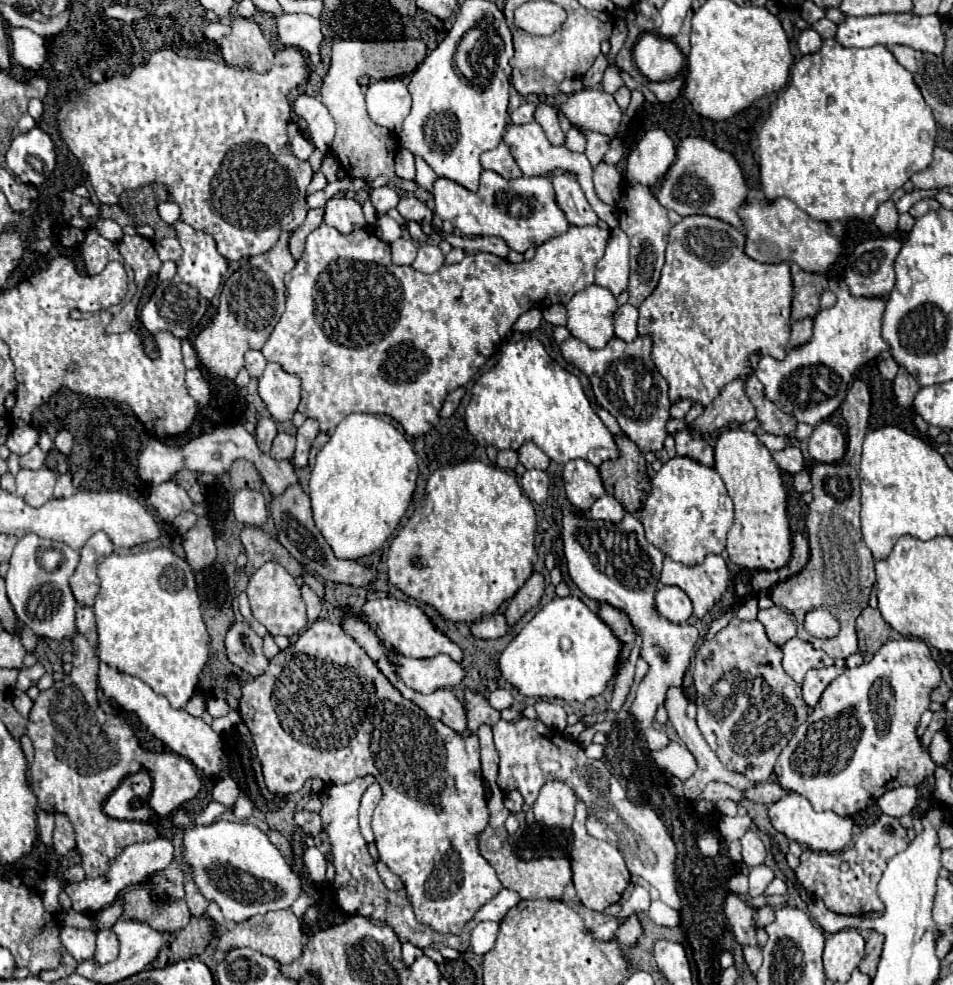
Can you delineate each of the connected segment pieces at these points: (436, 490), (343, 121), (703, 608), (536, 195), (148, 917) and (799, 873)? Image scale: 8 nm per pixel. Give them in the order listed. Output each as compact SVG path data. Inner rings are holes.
M462 462L462 464L456 464L456 466L444 466L444 468L438 468L428 478L422 506L418 506L414 510L408 524L398 532L398 536L390 544L390 550L388 550L388 576L390 576L390 582L396 588L400 588L406 596L412 596L412 598L436 608L446 620L474 622L474 620L478 620L482 616L488 616L488 614L496 612L500 608L500 604L504 600L512 598L516 594L516 590L532 576L532 568L534 568L534 562L538 558L536 548L534 548L534 534L536 534L536 512L534 512L534 506L532 506L530 498L520 490L514 474L498 466L484 464L484 462Z
M419 39L384 40L384 42L364 42L364 40L340 40L332 46L332 64L328 74L324 76L320 100L330 110L336 122L336 138L332 142L332 154L340 160L342 168L352 178L362 178L372 182L376 176L386 174L390 184L396 184L398 178L394 174L394 154L398 152L398 144L394 134L388 128L378 126L366 112L364 94L360 90L358 78L370 76L374 80L382 78L400 78L412 74L418 64L426 56L426 44ZM392 138L392 148L388 140Z
M708 554L696 566L684 566L664 556L660 584L680 586L694 604L694 614L702 618L726 592L728 566L720 554Z
M482 170L482 176L480 176L480 188L476 192L460 186L458 182L452 182L450 178L436 178L434 182L434 200L436 200L436 208L434 212L442 218L442 220L450 220L462 234L466 236L500 236L508 242L508 246L512 250L518 250L518 252L526 252L530 246L540 246L542 242L558 236L558 234L564 234L568 230L568 220L564 218L564 212L558 208L556 200L554 200L554 190L552 190L552 184L548 178L516 178L514 182L512 180L506 180L502 178L500 174L492 172L492 170ZM512 198L520 198L520 200L526 200L528 206L530 206L530 212L528 216L510 216L508 208L510 208L510 202Z
M142 884L132 886L126 894L126 908L124 918L146 922L166 934L172 934L176 930L182 930L190 922L190 910L184 902L162 906L160 902L152 900L150 890Z
M880 816L872 826L868 826L856 842L852 842L844 852L840 854L828 854L828 852L814 852L804 850L800 856L800 866L796 868L796 878L806 888L808 894L814 898L824 900L826 908L836 914L852 914L862 916L866 912L882 912L884 902L880 902L876 894L876 886L882 878L884 866L892 856L906 850L908 836L906 828L898 822L898 818L892 816ZM848 862L848 870L842 872L840 864Z

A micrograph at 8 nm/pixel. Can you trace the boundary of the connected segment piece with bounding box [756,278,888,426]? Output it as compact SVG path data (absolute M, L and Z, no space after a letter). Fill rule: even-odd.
M842 278L830 279L829 289L836 294L836 304L832 308L820 310L814 316L812 338L806 344L788 348L784 360L776 360L772 356L762 356L760 364L756 368L756 376L764 384L764 396L770 402L774 402L780 410L784 410L786 414L792 414L796 418L796 422L806 422L810 426L816 426L818 422L826 420L840 406L840 402L846 396L846 388L848 388L848 382L852 380L852 374L862 364L876 358L880 352L888 350L888 344L880 336L880 324L882 324L882 312L884 312L886 298L854 298L848 294L846 282ZM814 364L822 364L840 376L840 380L842 380L840 392L828 400L818 402L818 404L814 402L812 406L798 406L796 400L784 400L782 398L782 380L786 376L790 376L796 368L814 366ZM804 408L812 408L812 410L804 410Z

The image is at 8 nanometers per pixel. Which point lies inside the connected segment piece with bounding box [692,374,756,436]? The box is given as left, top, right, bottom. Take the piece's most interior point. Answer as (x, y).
(733, 405)

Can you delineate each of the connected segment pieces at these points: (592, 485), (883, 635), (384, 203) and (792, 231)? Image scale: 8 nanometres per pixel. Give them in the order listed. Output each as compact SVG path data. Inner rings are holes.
M570 460L564 466L564 484L570 504L582 512L590 510L592 502L606 494L598 468L588 460Z
M868 606L856 620L856 632L858 632L860 656L868 662L876 654L876 650L890 638L892 628L884 622L878 610Z
M382 186L372 192L372 204L374 204L376 212L388 212L390 208L396 208L398 200L400 200L400 196L392 186Z
M746 198L744 206L740 206L740 220L744 224L746 230L746 246L744 252L758 260L758 262L796 262L802 270L806 272L826 272L838 258L840 252L840 240L830 236L826 230L824 222L816 222L814 218L810 218L804 210L800 210L792 200L788 198L776 198L776 200L752 200Z

